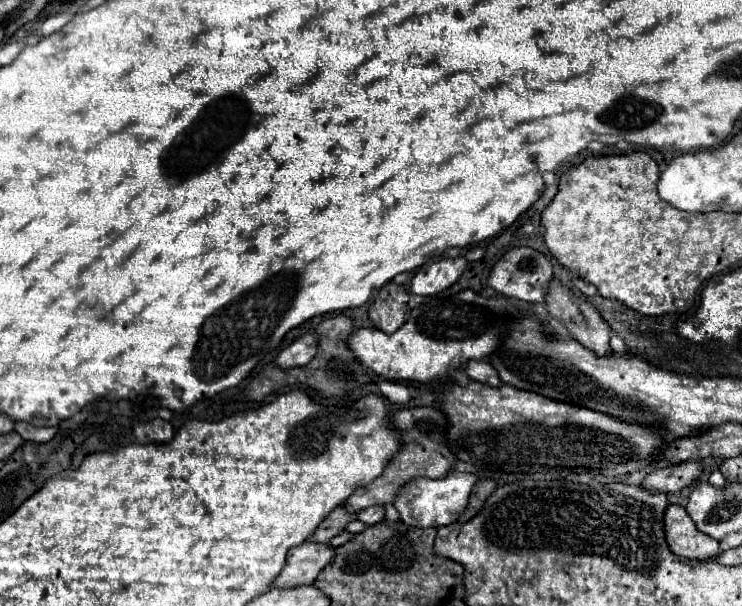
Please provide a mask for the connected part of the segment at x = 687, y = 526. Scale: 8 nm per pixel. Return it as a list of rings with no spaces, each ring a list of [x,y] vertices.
[[[670,504],[664,512],[664,532],[670,550],[690,560],[708,560],[720,552],[716,540],[700,534],[682,506]]]

